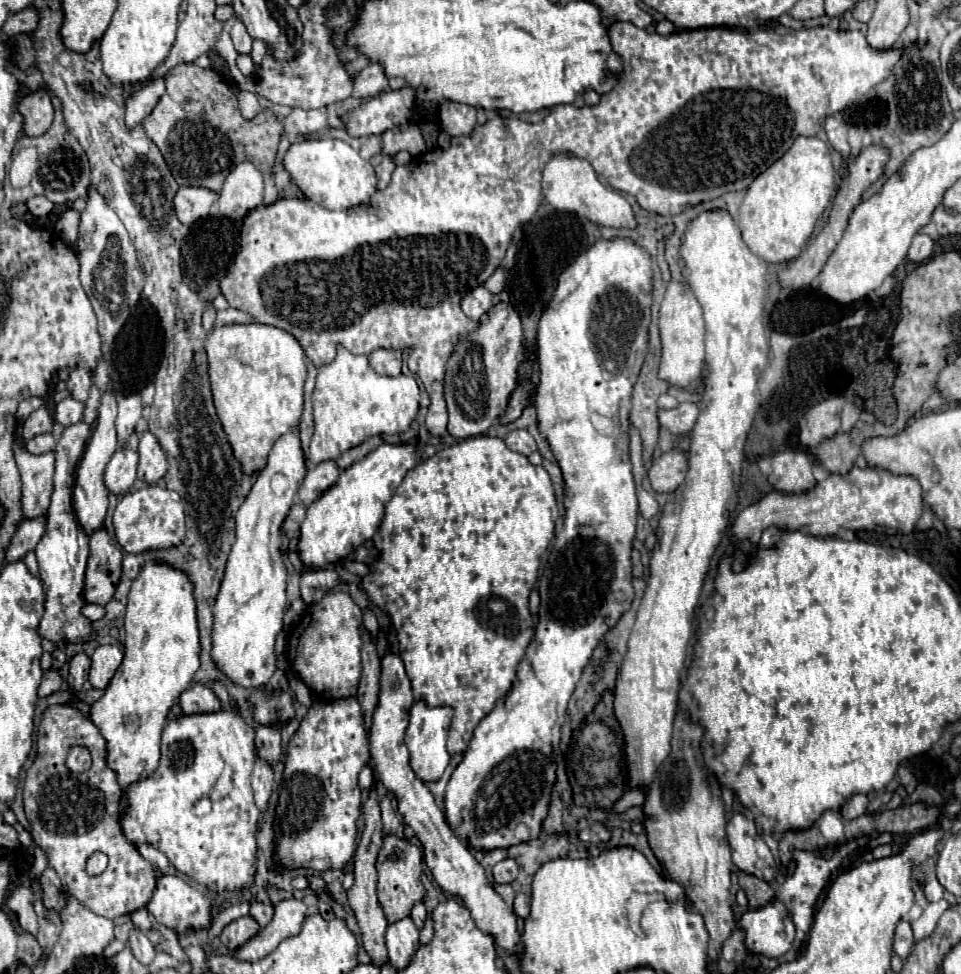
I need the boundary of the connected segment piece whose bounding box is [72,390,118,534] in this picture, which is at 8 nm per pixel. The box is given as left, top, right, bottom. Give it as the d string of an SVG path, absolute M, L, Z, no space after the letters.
M108 390L100 398L100 408L98 408L98 420L94 434L90 436L84 456L80 460L80 466L76 470L76 484L74 484L74 512L76 518L86 534L92 534L104 524L106 518L106 508L108 508L108 488L104 484L104 470L106 464L110 462L112 454L118 450L118 438L116 438L116 392Z

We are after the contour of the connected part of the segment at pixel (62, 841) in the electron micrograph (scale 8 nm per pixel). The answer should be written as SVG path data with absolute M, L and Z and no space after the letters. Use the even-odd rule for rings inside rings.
M50 706L42 714L36 752L36 760L28 768L24 780L24 808L32 828L32 838L46 852L50 866L54 866L62 880L62 886L86 908L110 920L144 908L162 874L152 862L142 858L138 848L122 832L122 788L116 772L106 764L106 742L100 730L72 706ZM70 746L86 746L90 750L92 768L88 772L72 774L66 768ZM94 852L104 852L110 860L108 868L100 876L88 876L84 872L84 854Z

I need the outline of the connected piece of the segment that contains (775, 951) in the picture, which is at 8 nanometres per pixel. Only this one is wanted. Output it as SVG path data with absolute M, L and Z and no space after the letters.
M778 900L768 902L760 910L746 912L738 926L746 930L746 948L768 958L788 952L794 940L794 924Z

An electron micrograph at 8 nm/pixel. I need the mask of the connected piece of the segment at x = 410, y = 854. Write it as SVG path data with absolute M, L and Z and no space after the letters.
M384 836L384 846L380 850L378 862L378 902L384 910L388 924L410 916L414 904L424 902L426 888L422 886L422 852L418 846L396 836Z

